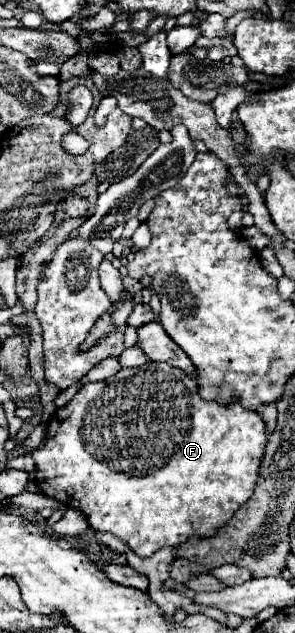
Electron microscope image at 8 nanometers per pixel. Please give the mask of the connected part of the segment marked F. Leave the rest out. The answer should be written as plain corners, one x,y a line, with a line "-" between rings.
155,364
155,368
139,368
135,374
135,368
123,368
115,376
111,376
107,382
91,382
83,384
83,388
67,402
63,408
59,408
53,418
47,424
47,436
43,440
43,446
33,450
31,456
35,460
35,478
39,482
39,490
59,502
63,502
69,508
77,508
87,516
87,522
97,532
111,532
119,540
123,540
137,556
147,558
153,552
161,550
163,546
177,548
183,544
189,536
211,536
219,526
223,526
237,510
239,506
253,494
255,482
257,482
257,470
263,458
263,450
267,444
267,430
261,416
253,410
247,410
241,406
239,400
233,400
229,404
219,404
215,400
203,400
197,390
195,378
187,376
183,370
173,368
169,364

